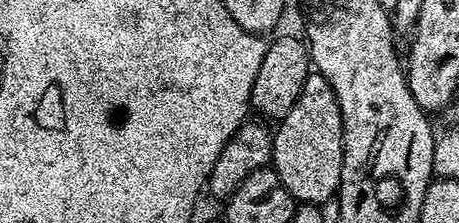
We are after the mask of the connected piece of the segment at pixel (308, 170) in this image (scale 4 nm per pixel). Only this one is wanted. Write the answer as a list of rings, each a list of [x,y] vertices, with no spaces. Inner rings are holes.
[[[319,73],[309,74],[302,85],[300,102],[292,106],[279,127],[280,135],[278,131],[278,138],[274,143],[278,152],[278,162],[274,170],[282,185],[286,185],[297,204],[324,205],[331,195],[333,198],[339,192],[344,164],[344,123],[340,119],[340,106],[330,81],[326,81],[326,77]],[[304,115],[312,119],[313,127],[304,123]]]

